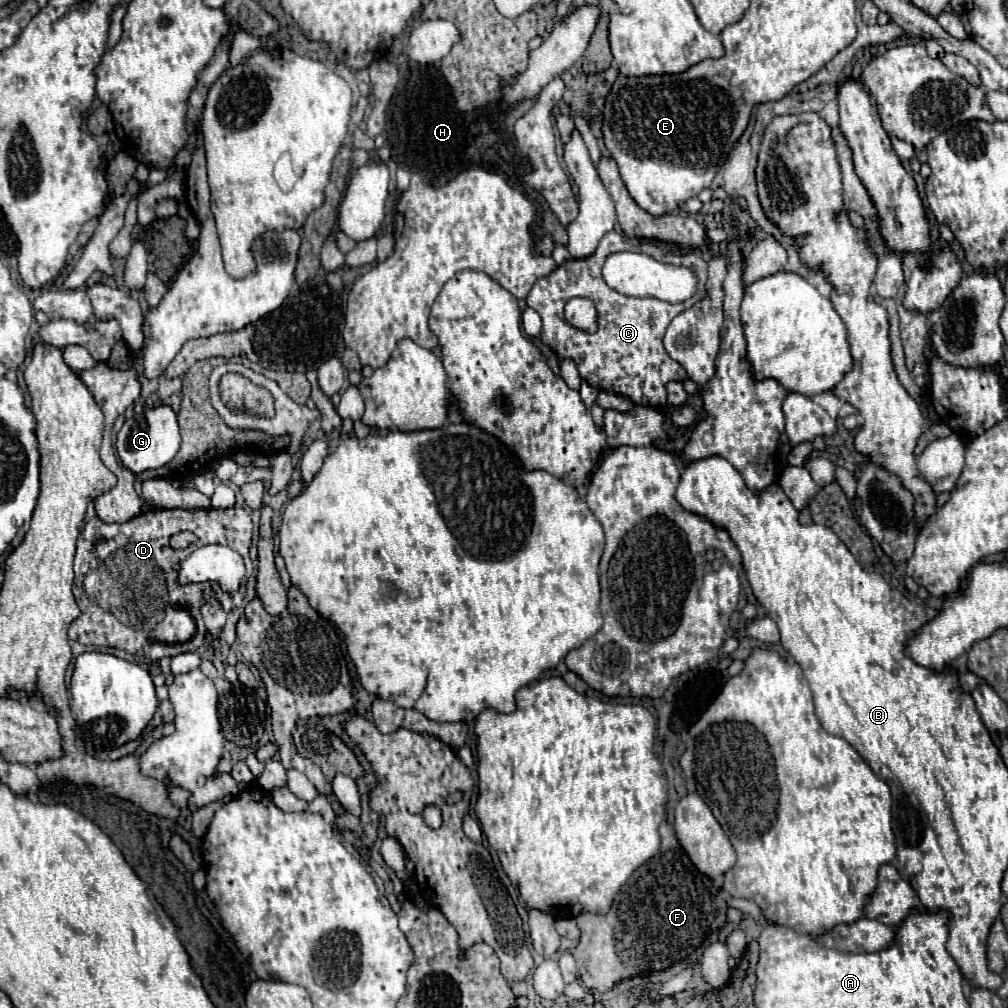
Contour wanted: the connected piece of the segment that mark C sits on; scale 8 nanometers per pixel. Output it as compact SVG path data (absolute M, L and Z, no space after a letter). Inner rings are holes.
M608 232L596 252L588 258L572 258L560 264L548 276L542 276L530 290L526 302L532 310L536 310L542 318L542 332L540 340L558 356L558 360L572 360L584 382L588 382L596 390L610 390L616 394L628 396L638 406L652 406L662 412L668 410L666 402L666 384L670 380L684 382L688 380L686 370L668 356L662 346L662 336L674 316L688 310L692 304L706 298L706 278L708 278L708 264L702 258L698 248L684 248L670 242L660 240L646 240L640 242L638 238L626 238L618 232ZM628 248L660 248L666 250L666 262L694 266L698 274L698 290L692 298L682 304L668 304L656 298L632 298L612 290L602 278L602 264L604 260L620 250ZM570 298L590 298L598 312L598 332L590 334L586 330L574 328L570 322L564 320L564 304Z

